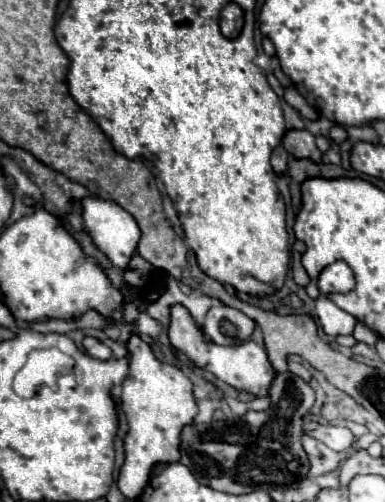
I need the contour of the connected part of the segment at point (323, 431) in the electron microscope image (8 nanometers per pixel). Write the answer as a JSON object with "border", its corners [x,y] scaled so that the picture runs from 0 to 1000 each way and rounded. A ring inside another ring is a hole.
{"border":[[[803,843],[803,855],[808,855],[813,871],[834,875],[849,890],[860,890],[870,898],[901,898],[901,894],[912,894],[912,886],[922,878],[922,867],[901,851]]]}

